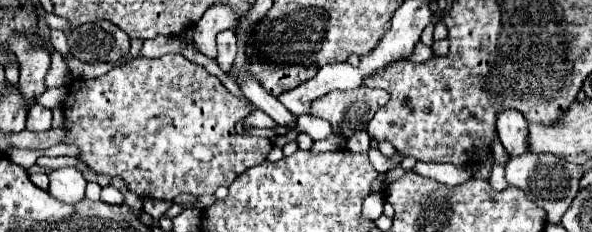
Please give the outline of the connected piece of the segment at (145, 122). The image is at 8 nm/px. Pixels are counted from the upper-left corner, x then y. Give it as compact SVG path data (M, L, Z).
M163 55L159 59L147 59L147 57L137 57L121 67L111 69L109 73L97 77L97 79L73 79L73 91L71 91L71 83L69 83L69 97L63 105L65 111L65 139L63 143L67 145L75 145L79 149L79 159L83 163L87 163L93 171L103 173L103 175L117 175L125 181L125 185L129 187L129 191L137 193L139 197L145 199L167 199L173 201L179 193L191 193L195 197L205 195L205 193L215 193L217 187L225 185L229 187L243 171L247 171L253 165L259 165L267 159L269 151L273 149L271 141L267 137L241 137L241 133L237 131L235 125L239 125L247 115L249 115L249 105L237 97L233 97L217 77L209 75L203 67L193 65L191 61L187 61L183 55Z

